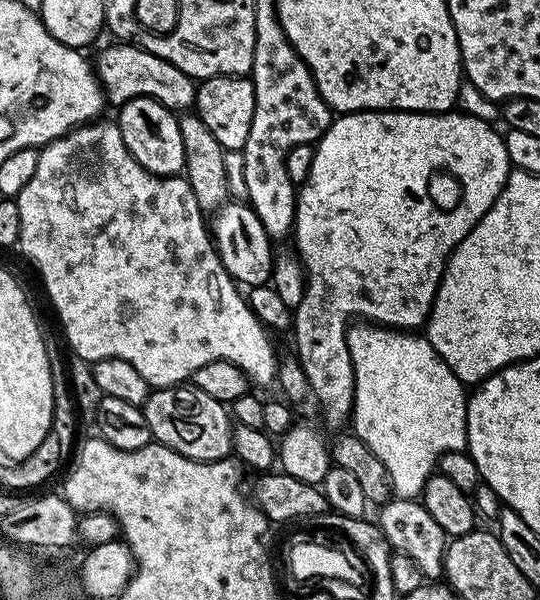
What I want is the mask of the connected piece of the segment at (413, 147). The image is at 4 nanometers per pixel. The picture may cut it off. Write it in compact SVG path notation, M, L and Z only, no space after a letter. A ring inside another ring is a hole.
M367 110L364 112L347 112L331 119L330 129L314 144L312 170L306 183L297 189L298 205L294 215L294 231L292 241L298 249L296 255L304 265L306 293L292 312L292 337L298 343L296 355L304 374L308 378L311 390L316 394L321 415L326 415L330 424L338 424L351 415L354 407L354 386L350 358L345 355L346 330L355 318L373 322L387 328L418 330L430 319L430 311L434 305L434 296L438 292L438 284L442 280L442 272L446 261L454 253L454 248L473 228L482 221L484 214L496 202L502 192L506 179L510 177L512 165L508 158L508 150L503 133L494 129L489 120L481 120L461 110L449 112L399 112L397 110Z

